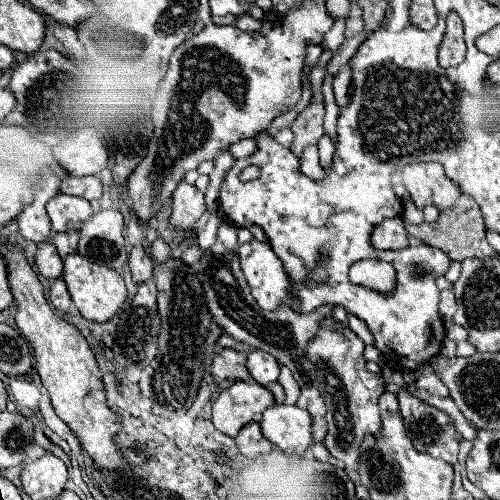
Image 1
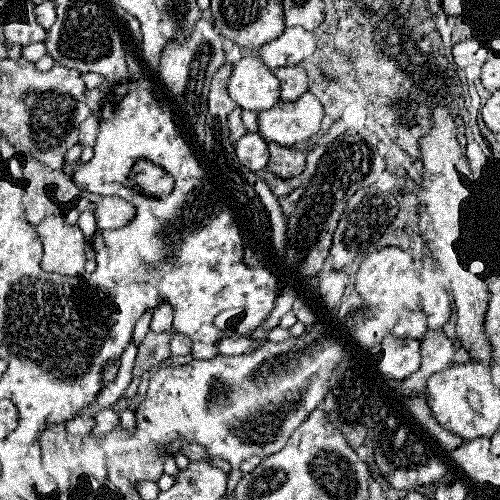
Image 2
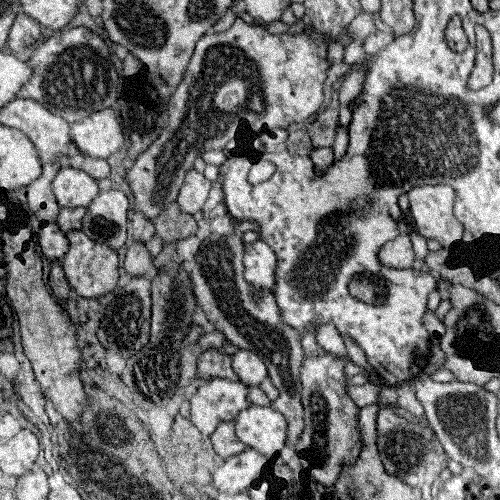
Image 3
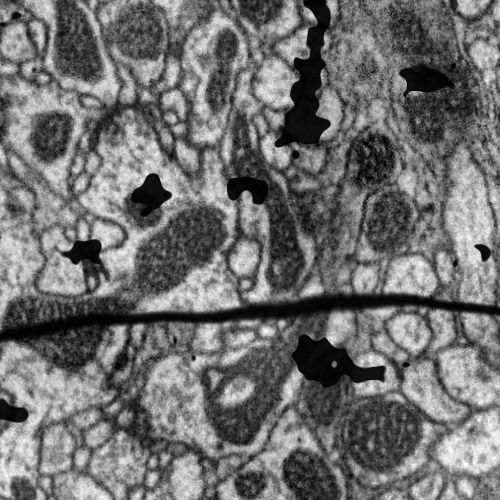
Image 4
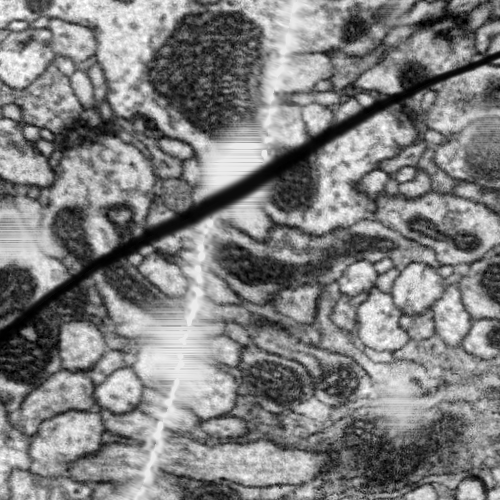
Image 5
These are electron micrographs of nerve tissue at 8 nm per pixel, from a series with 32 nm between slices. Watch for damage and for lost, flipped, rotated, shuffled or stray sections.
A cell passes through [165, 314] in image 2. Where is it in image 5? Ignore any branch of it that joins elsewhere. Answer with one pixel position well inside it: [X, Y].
[191, 173]

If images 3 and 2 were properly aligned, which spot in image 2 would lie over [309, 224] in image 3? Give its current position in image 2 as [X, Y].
[190, 259]

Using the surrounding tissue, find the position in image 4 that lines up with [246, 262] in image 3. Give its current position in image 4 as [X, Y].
[257, 259]

